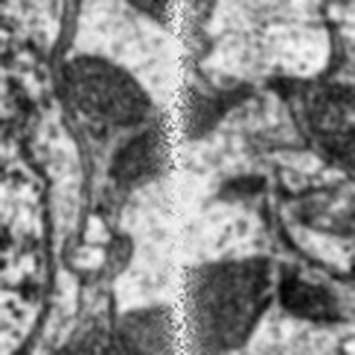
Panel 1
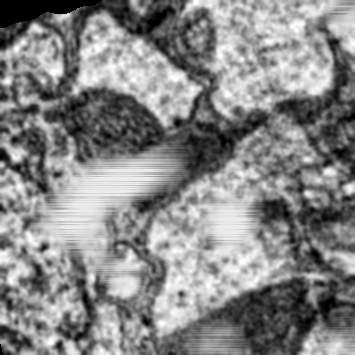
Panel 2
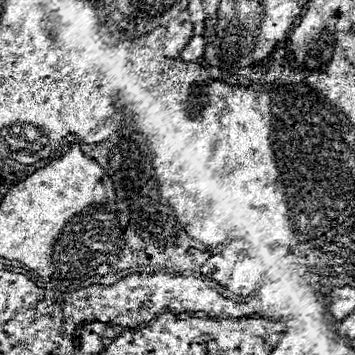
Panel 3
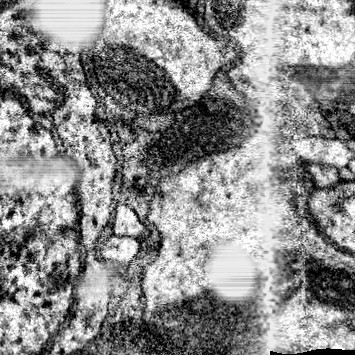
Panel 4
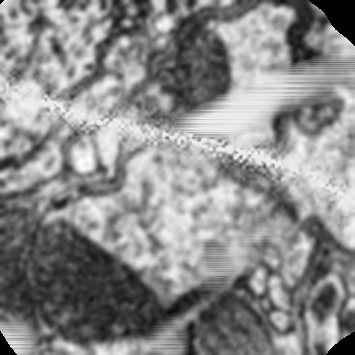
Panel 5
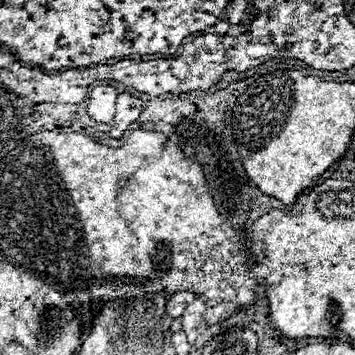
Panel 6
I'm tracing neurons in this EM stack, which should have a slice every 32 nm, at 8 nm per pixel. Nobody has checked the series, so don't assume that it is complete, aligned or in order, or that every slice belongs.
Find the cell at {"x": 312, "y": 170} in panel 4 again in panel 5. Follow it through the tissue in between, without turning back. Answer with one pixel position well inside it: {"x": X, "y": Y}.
{"x": 256, "y": 285}

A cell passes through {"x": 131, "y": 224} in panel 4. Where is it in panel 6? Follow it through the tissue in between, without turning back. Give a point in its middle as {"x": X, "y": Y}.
{"x": 127, "y": 109}

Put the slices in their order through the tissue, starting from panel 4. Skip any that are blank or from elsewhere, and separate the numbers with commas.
4, 1, 2, 3, 6, 5

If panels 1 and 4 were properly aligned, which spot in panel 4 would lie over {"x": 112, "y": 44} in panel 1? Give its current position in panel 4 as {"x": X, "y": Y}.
{"x": 140, "y": 35}

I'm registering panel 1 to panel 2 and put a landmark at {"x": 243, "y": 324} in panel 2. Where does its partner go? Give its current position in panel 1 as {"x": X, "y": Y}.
{"x": 198, "y": 292}

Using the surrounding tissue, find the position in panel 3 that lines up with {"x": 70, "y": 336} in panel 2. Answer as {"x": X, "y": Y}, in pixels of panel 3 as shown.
{"x": 280, "y": 338}

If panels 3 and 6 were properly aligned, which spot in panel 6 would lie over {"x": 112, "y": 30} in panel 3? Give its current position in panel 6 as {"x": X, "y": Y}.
{"x": 257, "y": 311}

